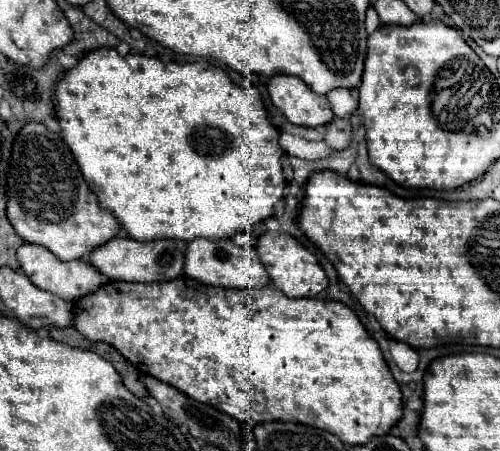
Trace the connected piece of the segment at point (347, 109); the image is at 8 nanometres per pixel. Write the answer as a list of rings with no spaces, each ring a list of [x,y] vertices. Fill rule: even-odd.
[[[332,89],[328,99],[336,117],[350,117],[358,109],[358,101],[350,95],[348,89]]]

